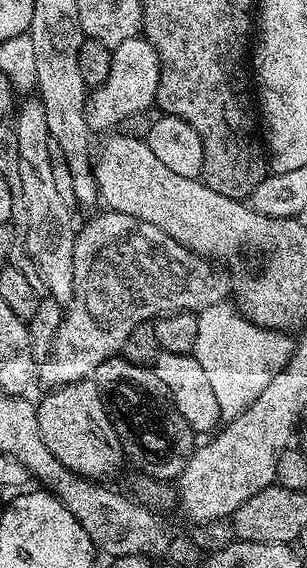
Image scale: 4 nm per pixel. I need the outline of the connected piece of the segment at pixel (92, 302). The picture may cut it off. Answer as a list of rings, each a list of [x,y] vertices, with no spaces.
[[[102,211],[99,217],[92,218],[83,229],[81,226],[77,230],[72,251],[74,294],[69,305],[65,306],[50,354],[41,358],[37,366],[37,380],[43,381],[46,387],[87,380],[100,363],[121,354],[124,339],[128,339],[136,327],[173,313],[197,313],[199,309],[226,301],[232,291],[232,277],[210,265],[213,264],[207,258],[176,243],[172,235],[164,235],[160,227],[152,227],[152,223],[144,223],[144,219]]]

